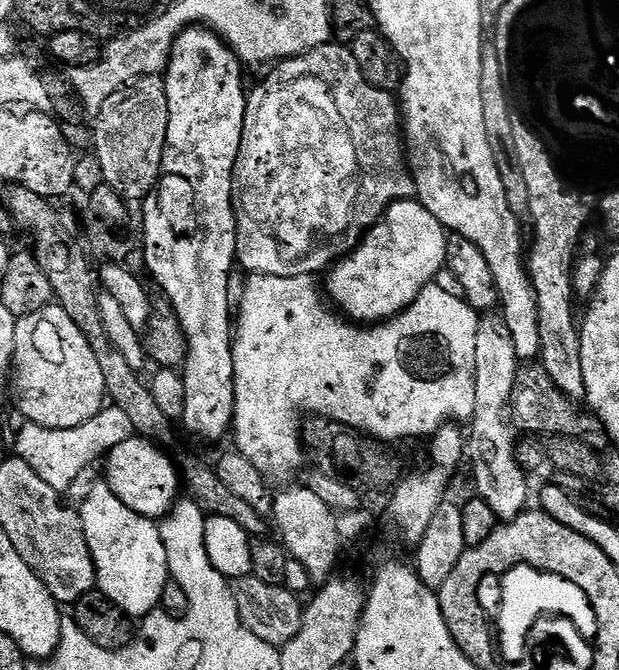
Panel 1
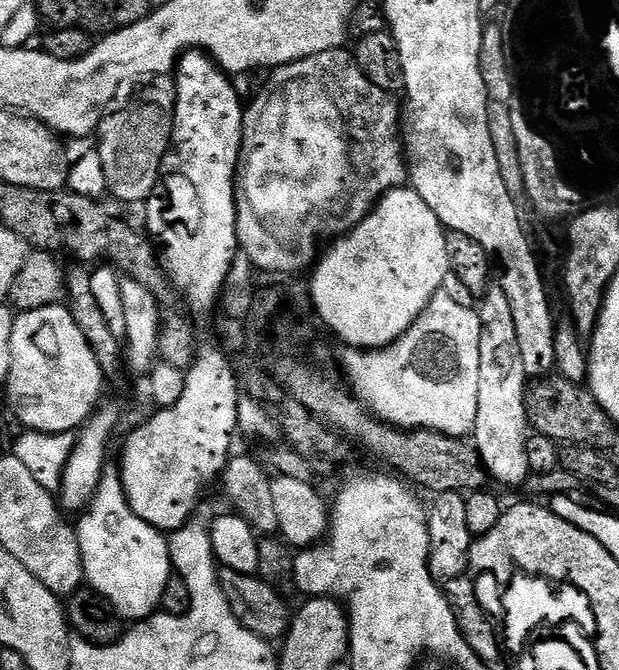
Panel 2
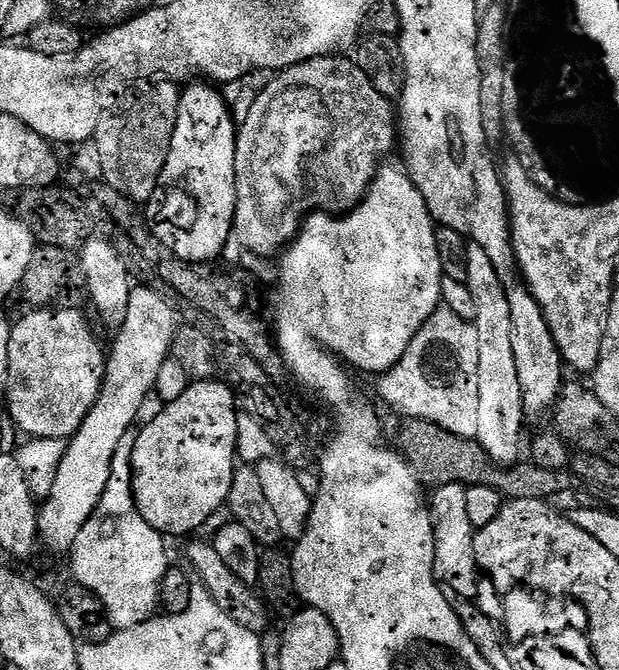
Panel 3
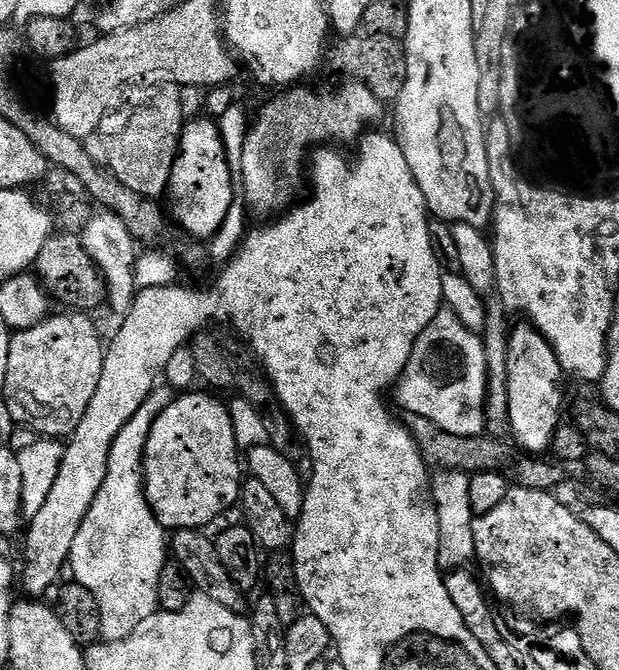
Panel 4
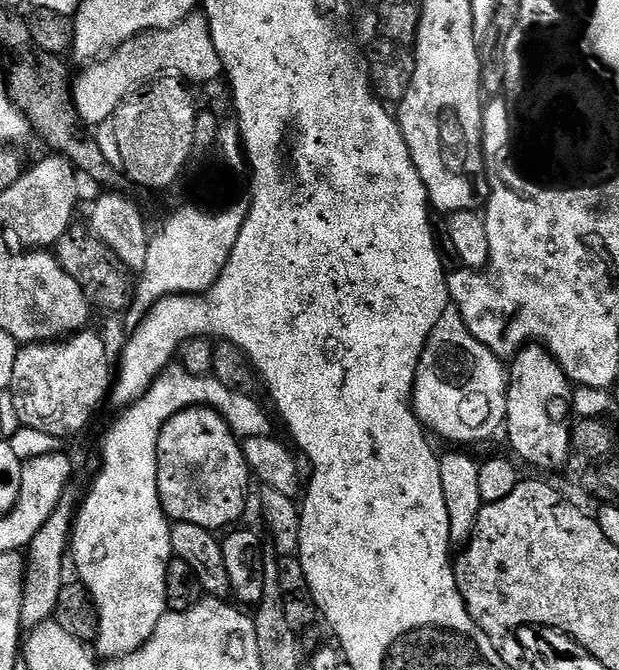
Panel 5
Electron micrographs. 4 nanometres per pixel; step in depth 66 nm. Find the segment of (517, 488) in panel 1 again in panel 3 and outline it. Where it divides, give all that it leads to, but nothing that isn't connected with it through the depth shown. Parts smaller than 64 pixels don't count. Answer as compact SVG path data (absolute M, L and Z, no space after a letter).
M473 242L469 243L466 251L463 253L462 259L464 259L465 264L464 272L468 275L468 293L466 293L466 296L474 306L474 314L476 315L474 321L474 327L476 327L474 339L476 342L476 357L478 358L478 434L474 439L485 448L493 463L509 466L517 463L521 459L520 443L524 440L524 420L526 421L524 403L522 402L522 386L518 386L518 365L514 362L514 342L510 339L510 301L506 298L506 290L498 278L498 270L494 270L494 262L490 262L490 254L486 254L486 250L482 246L478 246Z

